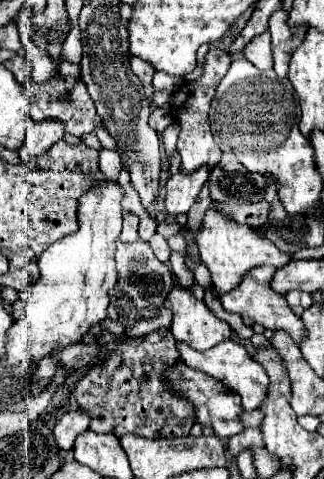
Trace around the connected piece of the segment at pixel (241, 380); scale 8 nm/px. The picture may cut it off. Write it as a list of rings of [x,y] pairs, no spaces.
[[[224,340],[210,350],[198,352],[198,350],[192,350],[186,342],[180,342],[178,350],[180,350],[180,358],[186,366],[204,372],[210,378],[216,378],[218,382],[224,384],[224,388],[240,394],[242,406],[244,406],[246,412],[256,410],[264,402],[264,396],[266,396],[266,390],[268,390],[268,374],[264,372],[262,366],[258,366],[258,362],[252,360],[252,356],[246,352],[246,348],[242,344],[238,344],[234,340]]]

